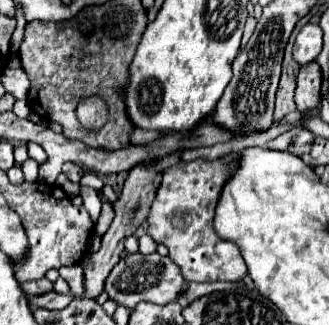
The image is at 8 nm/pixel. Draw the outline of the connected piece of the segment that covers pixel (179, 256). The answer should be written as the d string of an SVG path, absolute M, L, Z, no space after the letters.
M229 154L219 160L179 162L163 172L157 198L147 218L147 234L155 242L167 246L169 256L179 264L187 282L237 282L247 274L247 266L239 254L239 248L213 232L215 204L225 180L231 174L231 162L235 160L233 156L237 154Z

